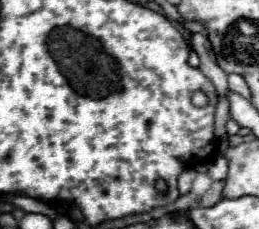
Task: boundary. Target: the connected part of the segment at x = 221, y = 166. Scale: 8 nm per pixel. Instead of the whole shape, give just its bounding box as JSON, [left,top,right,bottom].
[207,157,227,180]

